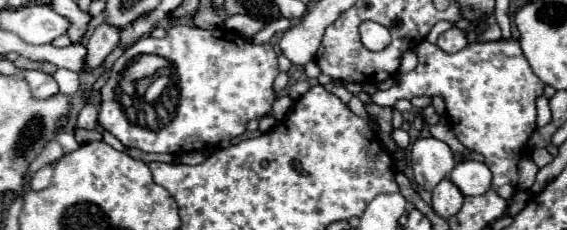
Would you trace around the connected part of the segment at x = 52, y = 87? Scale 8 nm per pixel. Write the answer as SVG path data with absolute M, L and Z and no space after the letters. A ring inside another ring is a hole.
M25 70L23 76L29 82L33 96L37 96L37 98L49 98L49 96L59 92L59 86L53 80L53 76L49 76L41 70Z

